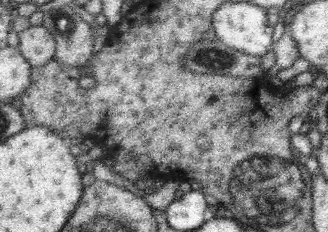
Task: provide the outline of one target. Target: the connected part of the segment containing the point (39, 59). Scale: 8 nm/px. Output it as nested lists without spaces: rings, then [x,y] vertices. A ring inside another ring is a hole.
[[[43,25],[30,26],[20,31],[18,48],[23,57],[36,68],[48,64],[55,55],[55,40]]]

